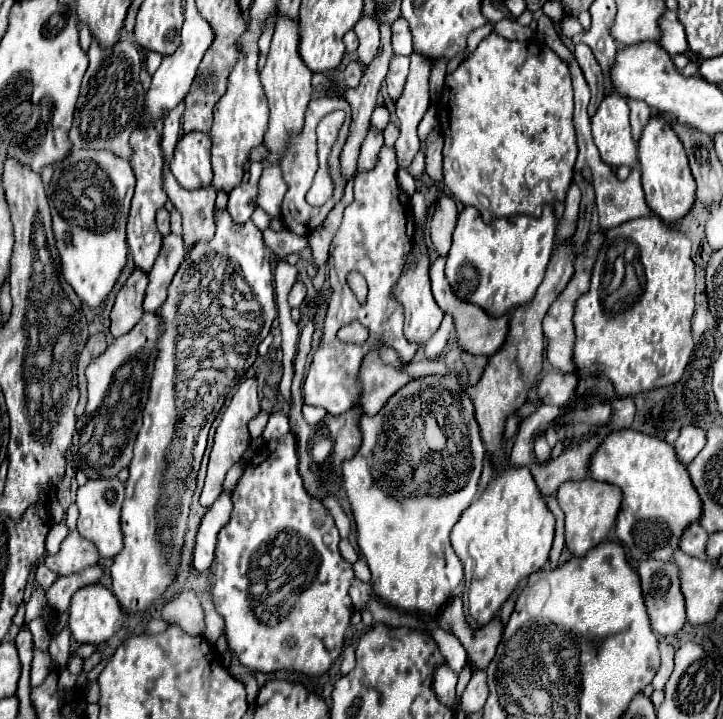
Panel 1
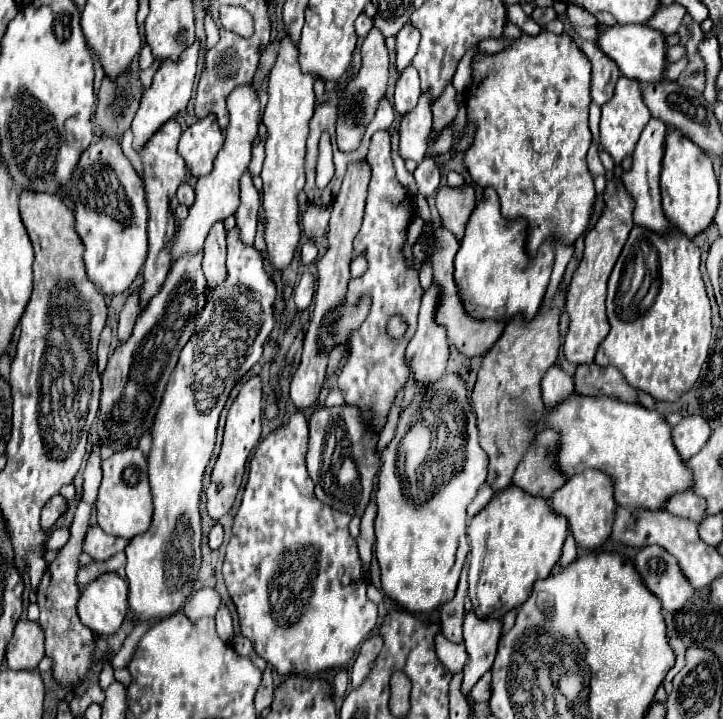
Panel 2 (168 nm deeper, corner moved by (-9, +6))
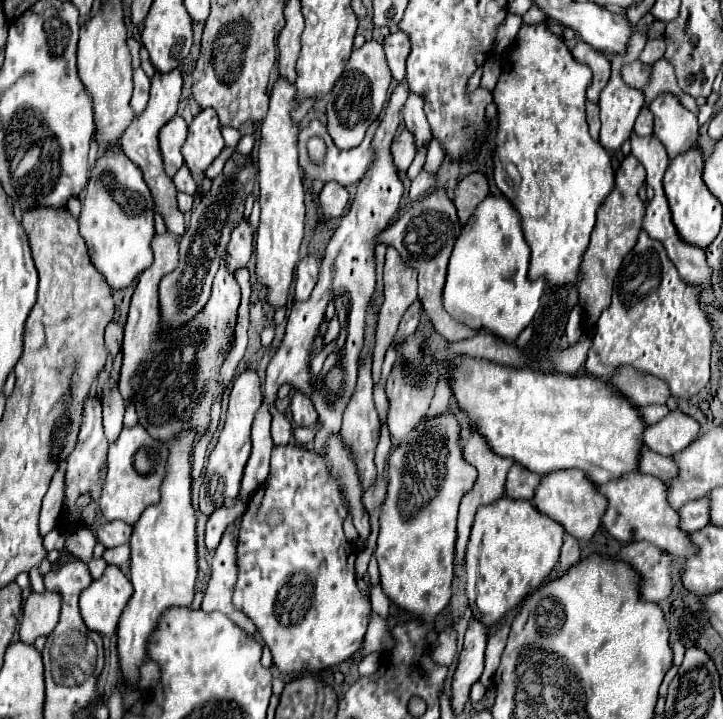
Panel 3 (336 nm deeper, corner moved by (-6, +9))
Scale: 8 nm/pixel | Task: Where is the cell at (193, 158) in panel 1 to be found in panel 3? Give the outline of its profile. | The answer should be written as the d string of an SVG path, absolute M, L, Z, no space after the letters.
M212 108L202 110L194 116L188 126L188 140L182 146L182 154L190 172L204 174L206 168L220 156L224 148L224 138L220 134L220 122Z

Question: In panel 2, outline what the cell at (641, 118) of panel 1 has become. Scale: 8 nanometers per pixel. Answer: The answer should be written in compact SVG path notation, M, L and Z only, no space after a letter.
M651 117L639 137L637 147L635 147L633 167L631 167L631 171L625 171L621 177L627 193L631 195L633 203L635 203L635 207L633 207L635 225L641 223L643 227L649 227L651 231L665 231L665 223L669 223L663 209L661 209L661 193L659 193L659 173L661 173L665 133L667 133L667 125L661 123L661 119Z

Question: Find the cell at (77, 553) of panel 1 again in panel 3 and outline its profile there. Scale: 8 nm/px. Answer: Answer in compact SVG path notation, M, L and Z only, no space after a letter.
M112 520L98 526L98 542L102 542L106 548L128 544L130 536L132 536L132 526L124 524L122 520Z

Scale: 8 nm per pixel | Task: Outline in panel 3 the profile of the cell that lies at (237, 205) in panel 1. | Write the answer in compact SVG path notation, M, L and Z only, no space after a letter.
M242 220L230 238L230 244L226 248L226 268L230 274L244 268L252 256L252 230L246 220Z

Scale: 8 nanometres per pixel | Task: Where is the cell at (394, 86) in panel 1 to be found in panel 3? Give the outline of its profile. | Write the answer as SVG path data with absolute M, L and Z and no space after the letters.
M410 94L404 108L402 108L402 118L404 118L404 126L412 132L414 142L416 142L416 150L422 150L430 144L432 140L432 128L426 120L426 114L422 110L422 98L416 94Z

